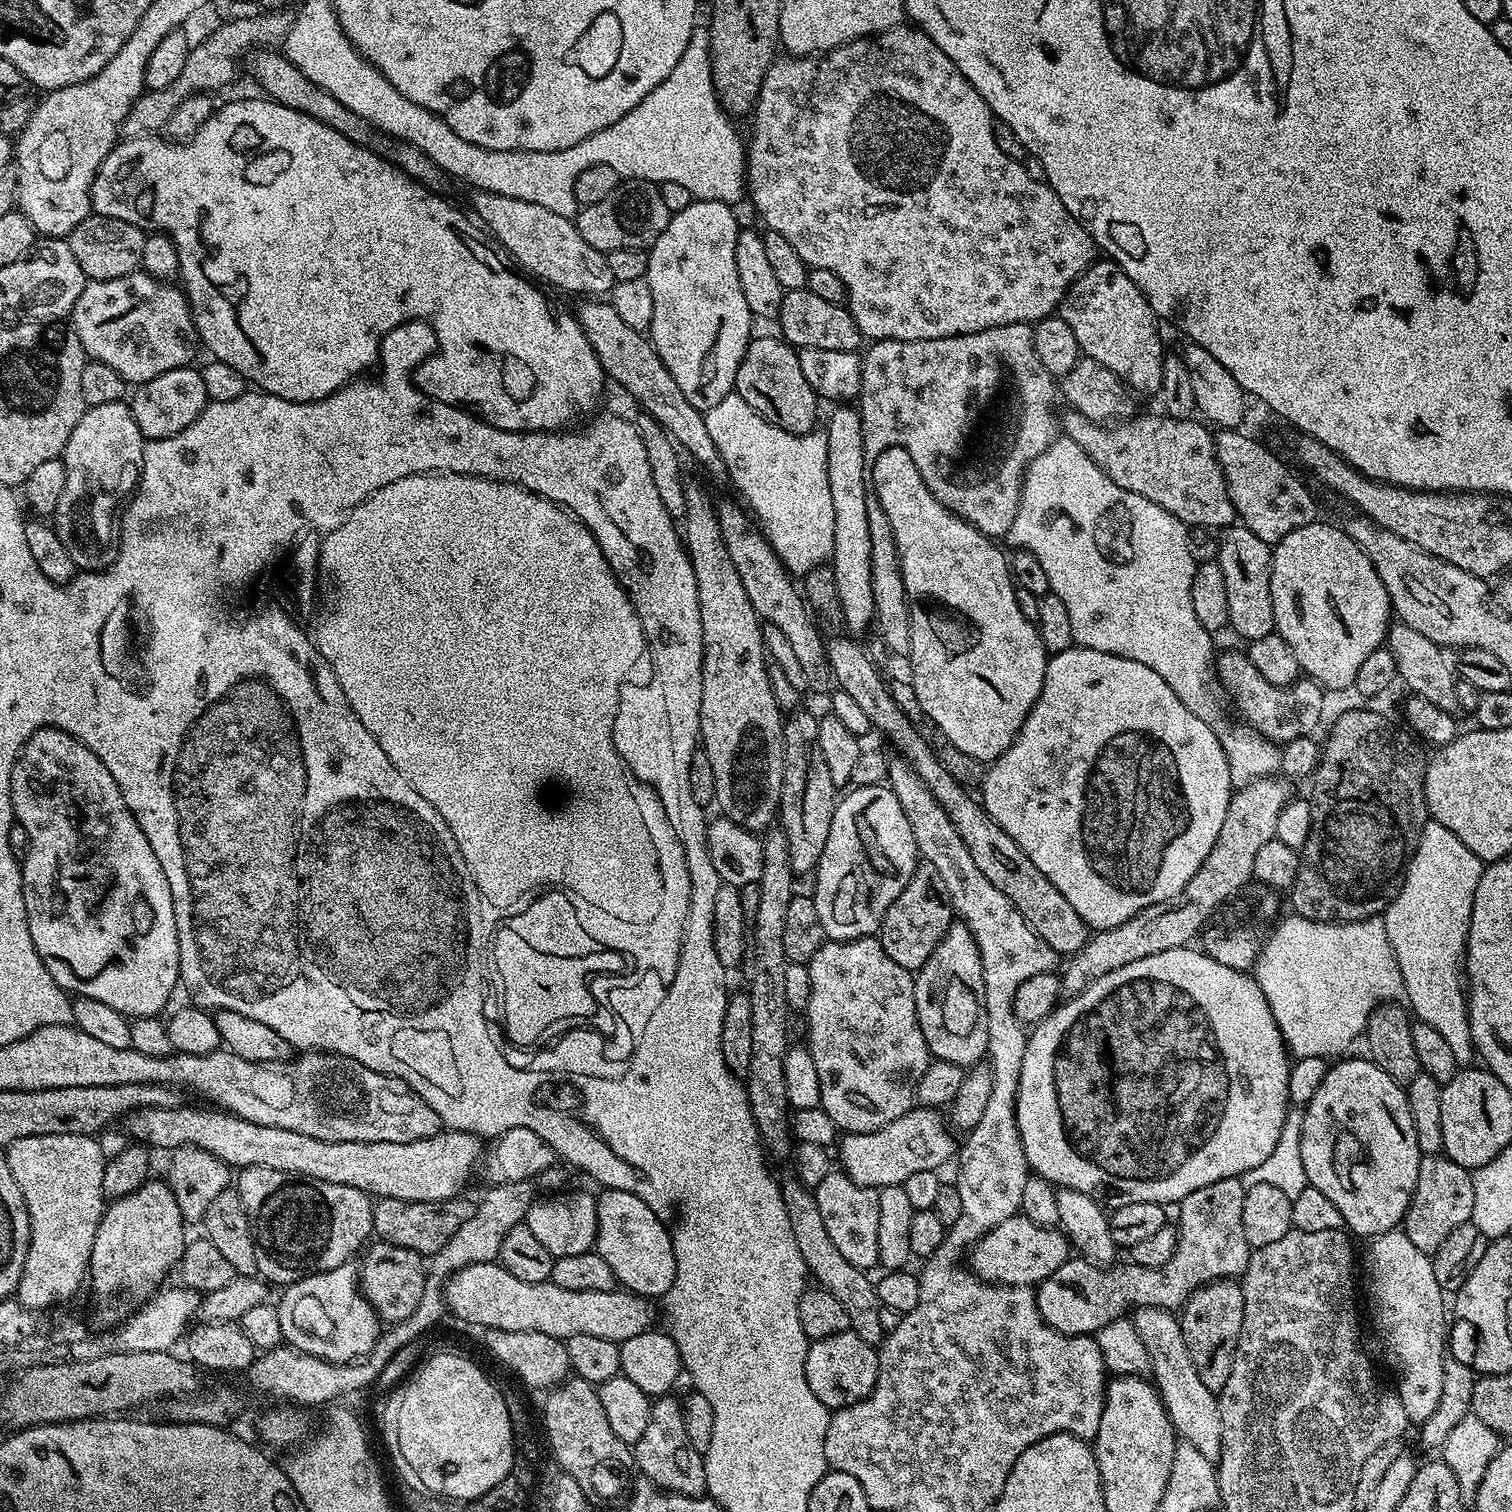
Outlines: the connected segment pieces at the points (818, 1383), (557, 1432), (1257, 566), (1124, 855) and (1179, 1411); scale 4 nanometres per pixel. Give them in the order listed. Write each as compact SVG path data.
M850 1330L813 1340L806 1354L806 1382L810 1382L810 1390L814 1390L818 1402L830 1410L845 1408L854 1402L862 1402L874 1390L879 1357L879 1351L873 1345L862 1342L862 1338Z
M569 1378L545 1396L548 1397L544 1400L542 1432L547 1447L548 1444L552 1447L553 1458L564 1467L561 1469L574 1477L578 1486L593 1497L601 1496L604 1500L612 1500L620 1495L623 1497L630 1484L628 1467L633 1467L634 1452L629 1445L620 1441L614 1430L610 1430L610 1422L606 1422L606 1414L602 1411L602 1402L594 1385L585 1380Z
M1229 526L1223 529L1220 540L1218 563L1222 578L1226 578L1226 603L1230 605L1228 622L1231 631L1236 631L1251 642L1266 638L1276 627L1274 606L1270 598L1270 570L1272 569L1272 548L1258 534L1243 526Z
M1079 646L1057 652L1049 659L1042 694L1011 746L987 765L982 791L982 803L990 818L994 818L994 822L998 822L998 826L1002 826L1002 830L1006 830L1006 834L1010 834L1010 838L1022 846L1026 858L1030 858L1030 862L1034 862L1034 866L1038 866L1038 870L1042 870L1042 874L1046 874L1046 878L1050 878L1050 882L1062 890L1066 902L1078 910L1092 930L1116 927L1134 918L1146 907L1175 899L1210 854L1234 793L1230 766L1213 725L1202 722L1198 714L1186 710L1178 694L1174 694L1174 690L1170 690L1170 686L1166 686L1166 682L1162 682L1162 678L1158 678L1150 666L1142 666L1142 662L1134 662L1130 658L1106 654L1102 650Z
M1138 1308L1131 1313L1130 1319L1134 1330L1138 1330L1138 1338L1142 1338L1142 1346L1146 1346L1151 1379L1177 1437L1183 1443L1194 1446L1194 1450L1201 1452L1205 1458L1219 1461L1222 1454L1220 1402L1217 1393L1209 1390L1202 1383L1202 1378L1198 1378L1190 1350L1186 1350L1186 1338L1182 1338L1177 1313L1166 1308Z

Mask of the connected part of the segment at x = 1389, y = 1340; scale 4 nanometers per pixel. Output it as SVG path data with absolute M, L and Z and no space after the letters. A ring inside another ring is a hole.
M1403 1230L1384 1232L1368 1248L1368 1308L1372 1311L1372 1332L1380 1339L1384 1360L1396 1375L1394 1391L1400 1396L1409 1421L1419 1426L1438 1406L1442 1394L1442 1366L1446 1355L1446 1294L1434 1278L1432 1256L1418 1250Z

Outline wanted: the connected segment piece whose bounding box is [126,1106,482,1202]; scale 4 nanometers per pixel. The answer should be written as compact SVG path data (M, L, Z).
M139 1108L127 1116L126 1132L133 1141L152 1150L201 1148L214 1154L214 1158L232 1170L266 1166L270 1170L282 1170L282 1174L309 1176L318 1182L338 1182L338 1186L354 1186L354 1190L362 1190L373 1198L398 1198L410 1202L457 1199L463 1193L460 1191L467 1186L472 1172L474 1176L482 1159L481 1137L471 1136L469 1132L441 1130L430 1138L414 1142L326 1142L322 1138L310 1138L310 1134L298 1134L294 1130L282 1130L278 1126L258 1126L249 1120L233 1116L231 1112L208 1108Z

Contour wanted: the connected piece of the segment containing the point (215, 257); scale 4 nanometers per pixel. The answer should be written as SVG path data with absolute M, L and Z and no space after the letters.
M259 99L221 103L212 117L202 122L190 140L173 142L149 134L133 136L117 143L102 162L100 172L92 183L92 212L95 215L118 218L122 222L136 224L149 233L164 233L172 240L180 263L178 280L192 309L196 335L199 343L208 347L208 356L213 361L232 366L249 385L272 396L294 402L321 400L367 373L364 371L375 360L377 363L384 335L394 330L394 326L407 320L424 320L434 330L437 349L418 365L414 383L416 389L431 400L459 406L479 416L490 426L511 432L564 430L571 425L568 424L571 420L584 415L587 417L593 411L591 408L606 385L604 367L598 362L586 334L580 328L579 319L573 313L571 316L568 312L555 312L551 302L535 288L537 285L519 271L511 272L508 269L509 261L497 251L493 241L454 205L447 204L443 195L425 188L416 180L409 180L408 175L394 167L387 158L338 134L330 125L318 122L298 110L290 110L290 106L282 106L277 100Z

